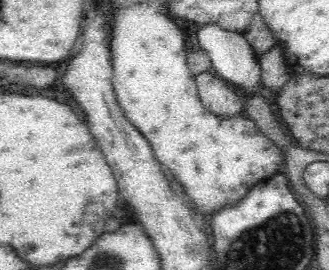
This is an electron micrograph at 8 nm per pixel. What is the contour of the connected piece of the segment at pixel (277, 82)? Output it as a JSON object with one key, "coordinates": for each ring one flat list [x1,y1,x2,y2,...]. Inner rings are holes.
{"coordinates":[[275,46,259,58,262,74,262,87,272,92,279,92,282,86,293,76,285,64,283,46]]}

